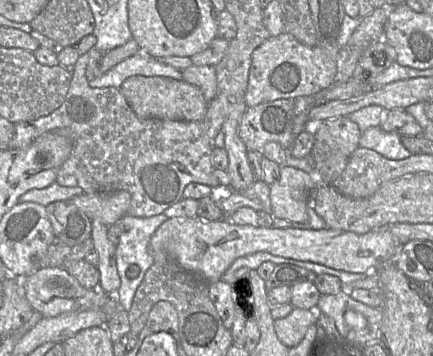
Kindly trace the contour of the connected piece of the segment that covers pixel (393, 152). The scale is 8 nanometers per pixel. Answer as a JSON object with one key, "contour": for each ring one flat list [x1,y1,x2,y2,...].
{"contour":[[372,127,361,133,359,147,374,150,391,160,403,160,412,154,401,142,401,136,395,132,385,132,381,127]]}

